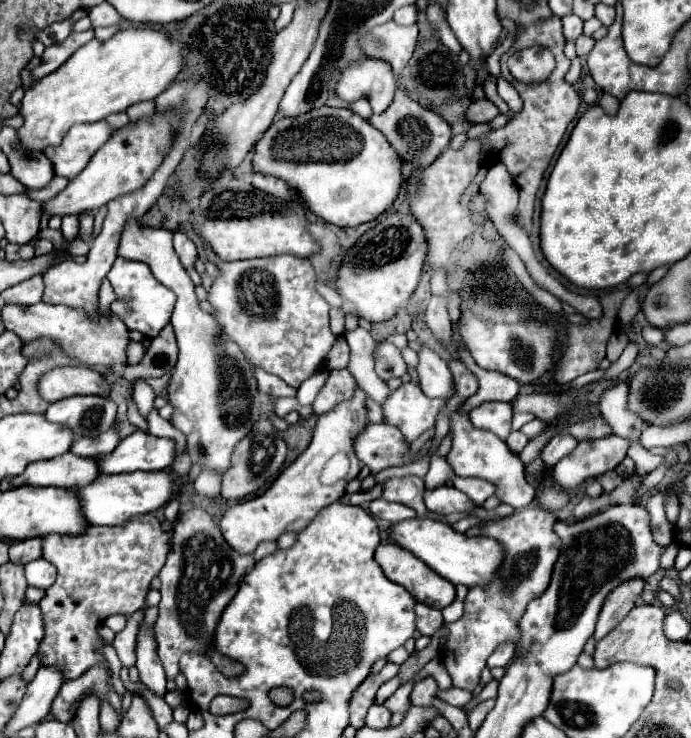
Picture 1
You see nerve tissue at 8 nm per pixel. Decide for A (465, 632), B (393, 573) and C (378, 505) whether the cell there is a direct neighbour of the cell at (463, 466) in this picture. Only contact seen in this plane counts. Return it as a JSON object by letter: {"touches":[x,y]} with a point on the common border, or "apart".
{"A":{"touches":[523,507]},"B":"apart","C":"apart"}

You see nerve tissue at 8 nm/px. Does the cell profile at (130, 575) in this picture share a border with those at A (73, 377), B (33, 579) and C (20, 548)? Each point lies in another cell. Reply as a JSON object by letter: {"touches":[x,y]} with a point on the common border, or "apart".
{"A":"apart","B":{"touches":[56,570]},"C":{"touches":[41,546]}}

